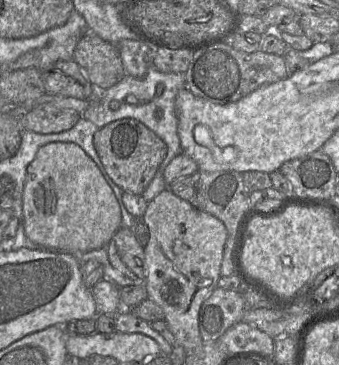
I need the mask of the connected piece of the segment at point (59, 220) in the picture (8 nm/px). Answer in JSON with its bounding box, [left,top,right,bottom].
[23,142,122,252]

